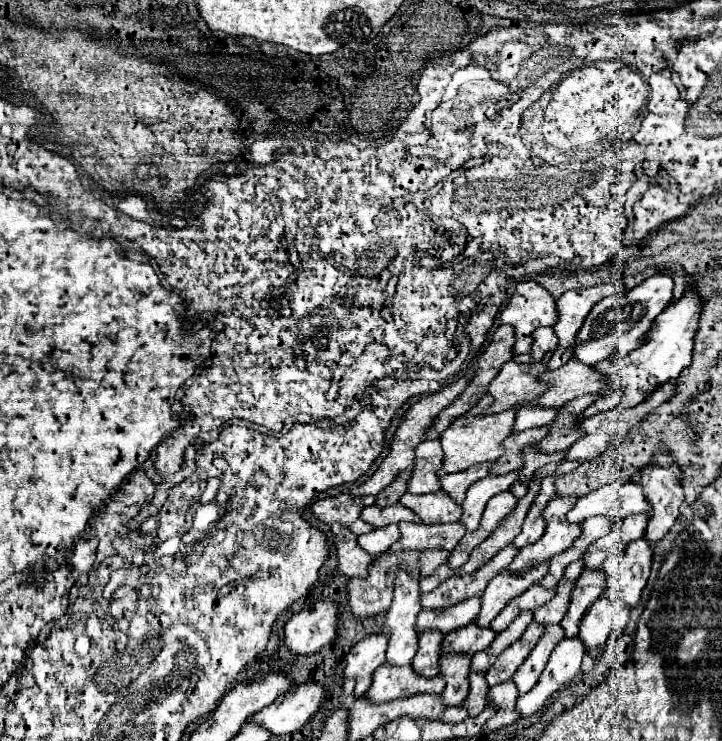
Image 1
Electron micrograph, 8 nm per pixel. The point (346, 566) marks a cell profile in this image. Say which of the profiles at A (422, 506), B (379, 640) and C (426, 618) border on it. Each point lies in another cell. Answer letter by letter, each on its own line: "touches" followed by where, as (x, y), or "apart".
A: apart
B: apart
C: apart

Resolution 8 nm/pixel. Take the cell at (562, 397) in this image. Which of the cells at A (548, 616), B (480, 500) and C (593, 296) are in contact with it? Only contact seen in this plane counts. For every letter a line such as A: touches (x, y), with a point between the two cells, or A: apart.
A: apart
B: apart
C: touches (560, 367)

